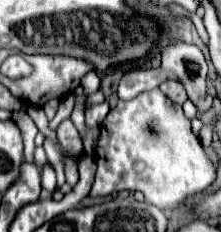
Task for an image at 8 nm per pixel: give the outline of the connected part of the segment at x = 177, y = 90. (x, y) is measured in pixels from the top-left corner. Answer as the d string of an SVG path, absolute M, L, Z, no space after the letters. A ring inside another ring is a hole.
M169 79L169 81L165 81L165 83L161 83L161 91L173 101L173 103L179 103L179 105L183 105L185 101L187 101L187 93L185 93L185 87L179 83L179 81L173 81L173 79Z

